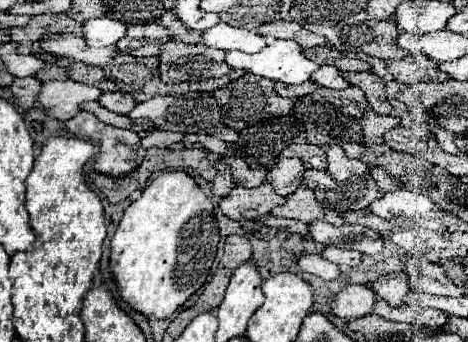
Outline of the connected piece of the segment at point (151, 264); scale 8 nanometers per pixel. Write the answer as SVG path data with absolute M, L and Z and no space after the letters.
M184 170L162 172L150 182L148 188L144 188L142 196L126 208L118 224L118 230L112 238L110 266L122 300L126 300L134 310L142 312L148 318L168 318L206 282L208 270L216 256L218 240L220 238L218 222L214 218L214 204L200 188L200 184L194 180L194 176L186 174Z

